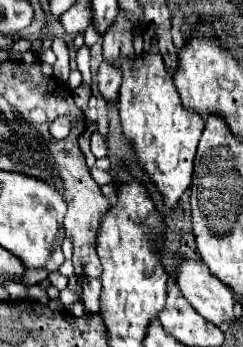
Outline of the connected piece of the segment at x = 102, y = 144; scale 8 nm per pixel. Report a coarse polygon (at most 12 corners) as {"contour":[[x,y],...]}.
{"contour":[[98,132],[91,135],[90,147],[97,159],[107,155],[107,143]]}

